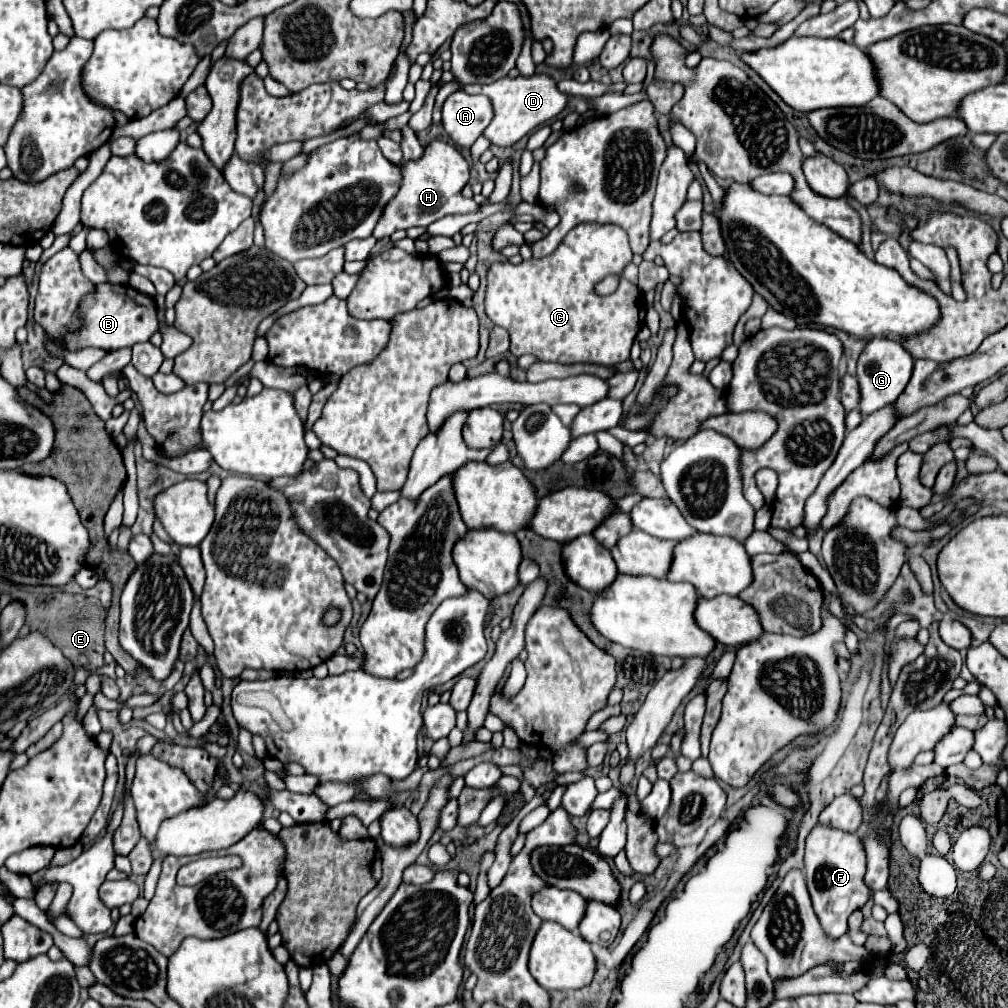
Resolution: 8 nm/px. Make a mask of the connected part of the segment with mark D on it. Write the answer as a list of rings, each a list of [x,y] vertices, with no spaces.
[[[535,74],[531,78],[503,78],[493,84],[483,84],[483,86],[473,86],[479,88],[477,94],[491,96],[493,104],[493,120],[483,132],[483,136],[495,144],[495,146],[511,146],[517,140],[521,140],[525,134],[535,130],[539,124],[555,118],[567,104],[567,96],[561,94],[555,86],[555,80],[551,80],[545,74]]]

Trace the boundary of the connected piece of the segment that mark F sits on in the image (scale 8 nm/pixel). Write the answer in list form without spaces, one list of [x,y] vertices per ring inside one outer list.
[[[817,824],[805,840],[805,880],[811,894],[813,910],[819,916],[821,928],[831,938],[839,938],[847,932],[847,918],[853,910],[861,910],[871,896],[871,890],[863,882],[865,852],[859,834],[849,834],[837,828]]]

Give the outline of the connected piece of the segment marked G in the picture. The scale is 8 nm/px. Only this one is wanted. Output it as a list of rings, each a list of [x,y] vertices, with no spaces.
[[[889,338],[871,340],[863,348],[857,360],[857,380],[859,380],[859,392],[861,392],[859,412],[863,416],[869,416],[879,408],[885,408],[887,404],[893,404],[903,392],[903,388],[907,386],[907,380],[911,378],[911,370],[913,370],[913,356],[903,348],[903,344]]]

